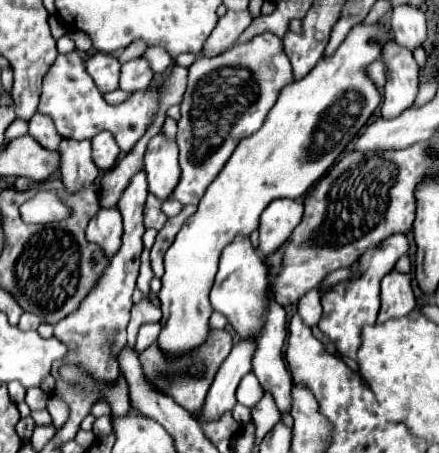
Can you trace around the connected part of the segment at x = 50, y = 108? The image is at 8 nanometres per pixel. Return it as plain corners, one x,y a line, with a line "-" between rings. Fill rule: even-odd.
78,51
58,55
54,65
48,69
42,85
38,111
52,117
56,131
68,139
90,139
100,131
110,131
118,147
128,153
144,135
146,127
152,123
152,117
158,109
158,91
136,91
120,105
108,105
102,93
94,87
92,77
88,75
84,61

